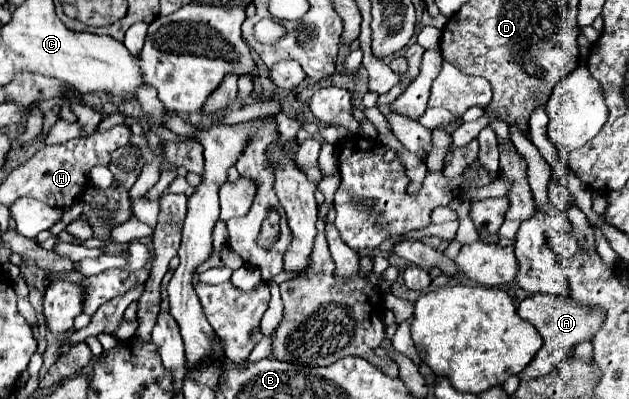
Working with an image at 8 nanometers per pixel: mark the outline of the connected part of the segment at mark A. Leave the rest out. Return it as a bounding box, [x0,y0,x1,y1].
[517,294,605,382]

